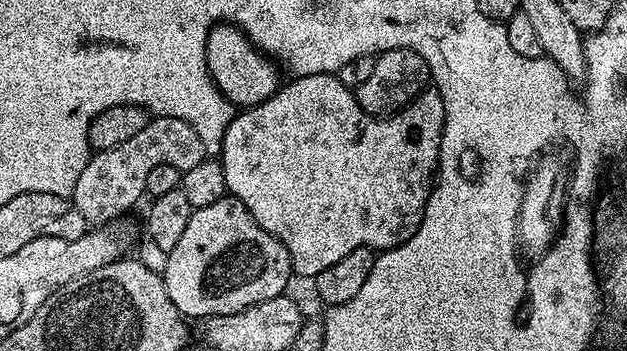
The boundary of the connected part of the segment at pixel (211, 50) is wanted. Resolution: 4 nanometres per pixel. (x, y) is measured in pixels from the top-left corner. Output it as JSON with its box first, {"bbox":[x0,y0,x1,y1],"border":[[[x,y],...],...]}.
{"bbox":[206,22,444,277],"border":[[[223,22],[215,25],[206,38],[206,67],[210,71],[210,79],[229,103],[234,104],[235,108],[238,109],[250,107],[247,111],[239,110],[224,133],[220,162],[224,169],[226,190],[234,198],[241,201],[248,209],[248,213],[252,213],[252,217],[258,222],[260,229],[272,233],[272,237],[276,237],[282,242],[284,249],[288,249],[290,265],[295,276],[313,277],[318,275],[324,267],[336,265],[336,261],[340,261],[340,257],[348,257],[348,253],[352,253],[352,249],[357,247],[389,249],[399,247],[400,244],[407,243],[413,237],[424,217],[430,188],[438,169],[438,154],[440,153],[440,141],[444,129],[444,101],[436,89],[422,91],[401,111],[395,111],[394,114],[385,117],[375,117],[364,113],[364,109],[360,109],[358,104],[357,94],[351,88],[345,87],[338,80],[337,74],[299,75],[291,78],[289,80],[291,83],[284,84],[278,91],[279,64],[275,63],[263,51],[259,51],[254,46],[253,41],[240,28],[231,27],[229,23]]]}

